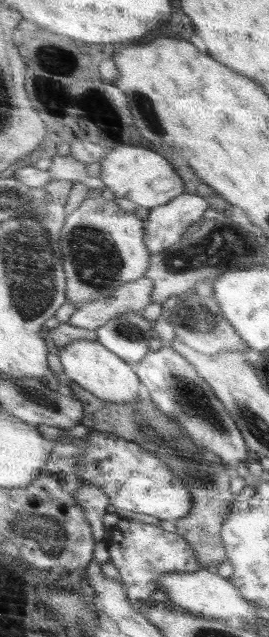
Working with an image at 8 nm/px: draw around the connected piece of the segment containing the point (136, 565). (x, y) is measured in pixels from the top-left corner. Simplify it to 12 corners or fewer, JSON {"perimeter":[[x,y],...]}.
{"perimeter":[[121,519],[105,541],[137,610],[163,575],[202,568],[187,541]]}

